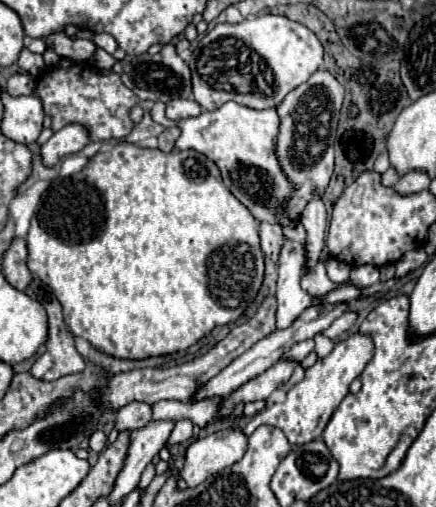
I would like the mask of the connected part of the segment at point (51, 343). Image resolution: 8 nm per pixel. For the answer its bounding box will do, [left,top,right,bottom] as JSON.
[29,280,85,382]

